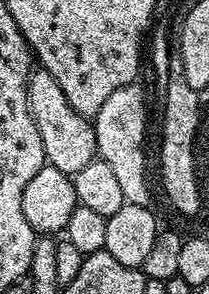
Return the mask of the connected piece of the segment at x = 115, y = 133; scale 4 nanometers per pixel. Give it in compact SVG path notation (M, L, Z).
M134 83L119 87L119 91L114 91L103 102L103 107L99 107L96 117L92 118L97 157L111 166L111 171L121 185L126 202L131 205L137 201L145 201L145 191L151 185L150 179L145 178L145 93L139 86L140 84Z

